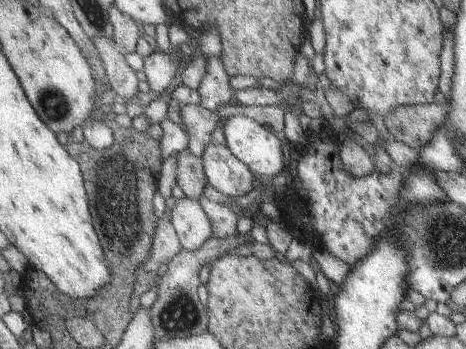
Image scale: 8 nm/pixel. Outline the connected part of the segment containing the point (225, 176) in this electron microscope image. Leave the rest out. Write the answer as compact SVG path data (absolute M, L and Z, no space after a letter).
M206 143L202 153L206 177L216 192L229 197L245 195L253 189L253 172L243 163L227 145Z

